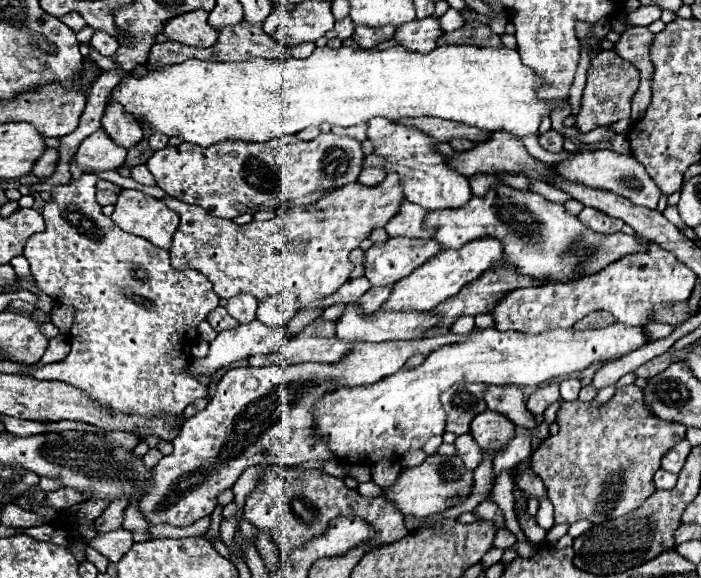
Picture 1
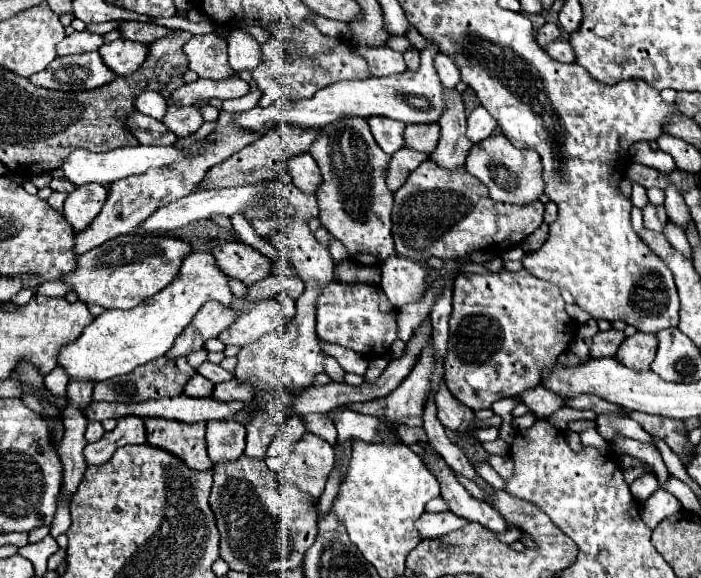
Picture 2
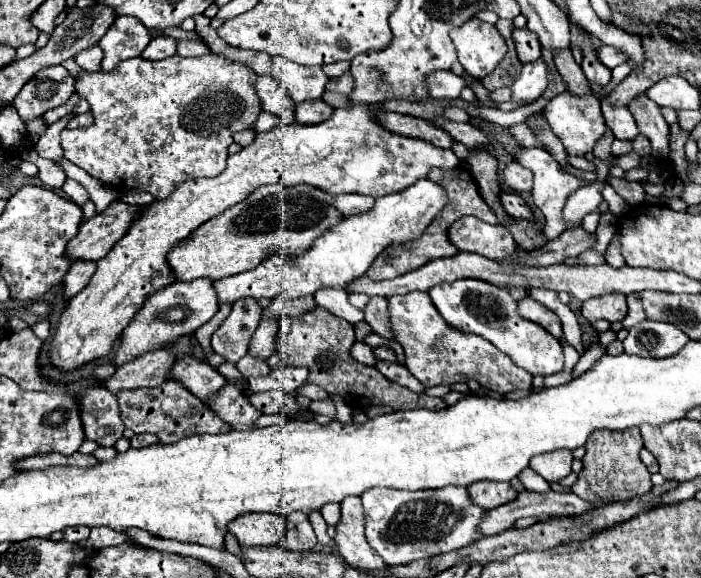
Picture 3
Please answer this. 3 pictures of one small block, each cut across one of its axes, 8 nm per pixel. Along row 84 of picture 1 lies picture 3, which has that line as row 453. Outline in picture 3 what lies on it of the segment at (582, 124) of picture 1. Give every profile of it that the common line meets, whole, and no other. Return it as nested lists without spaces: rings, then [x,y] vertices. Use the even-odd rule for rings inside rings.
[[[628,428],[626,432],[608,432],[608,430],[592,432],[592,436],[584,446],[586,448],[586,454],[582,458],[584,468],[580,470],[578,480],[570,490],[590,504],[598,504],[598,502],[610,504],[648,492],[652,488],[652,482],[648,468],[640,462],[638,456],[642,446],[644,444],[638,428]]]

